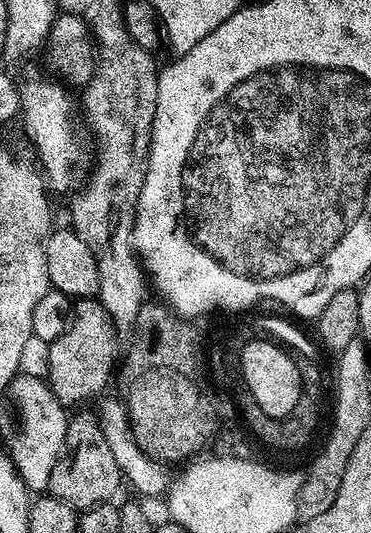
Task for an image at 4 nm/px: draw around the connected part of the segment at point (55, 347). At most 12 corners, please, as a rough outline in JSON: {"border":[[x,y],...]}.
{"border":[[101,301],[73,306],[49,342],[46,373],[62,405],[111,384],[118,341]]}

